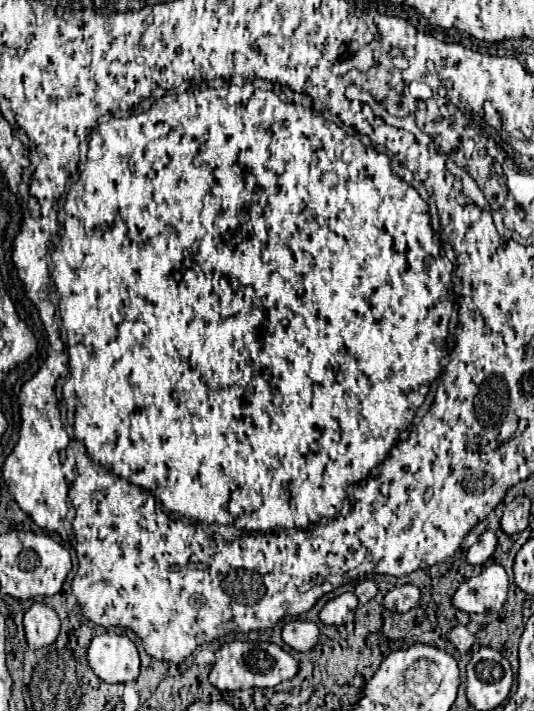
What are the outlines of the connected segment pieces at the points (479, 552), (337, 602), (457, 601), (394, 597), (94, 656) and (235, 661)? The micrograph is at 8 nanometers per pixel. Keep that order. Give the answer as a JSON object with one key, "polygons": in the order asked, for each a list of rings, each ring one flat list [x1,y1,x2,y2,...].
{"polygons":[[[486,531,480,535,478,543,474,543,470,549,468,549,468,555,466,555,466,561,470,565,484,565,492,553,496,549,496,535,492,531]],[[342,593,334,599,330,599,322,611,320,611,320,621,324,625,344,625,354,619,354,611,358,607,358,599,354,593]],[[488,565,484,571,464,581,452,595,452,607,466,613,496,613,506,603,508,575,500,565]],[[400,585,400,587,394,587,392,591,386,593,384,603,386,603,386,609,390,609,390,611,406,613,412,607,418,605,418,599,420,599,418,587,414,587,414,585]],[[96,635,88,645,86,657,96,677,104,683,130,683,138,677,138,649,126,635]],[[230,641,224,643,216,653,216,661,210,669,208,681,220,691,234,689,256,689,256,687,274,687,286,679,292,679,298,673,298,661,290,653,280,649,274,643,264,641]]]}

